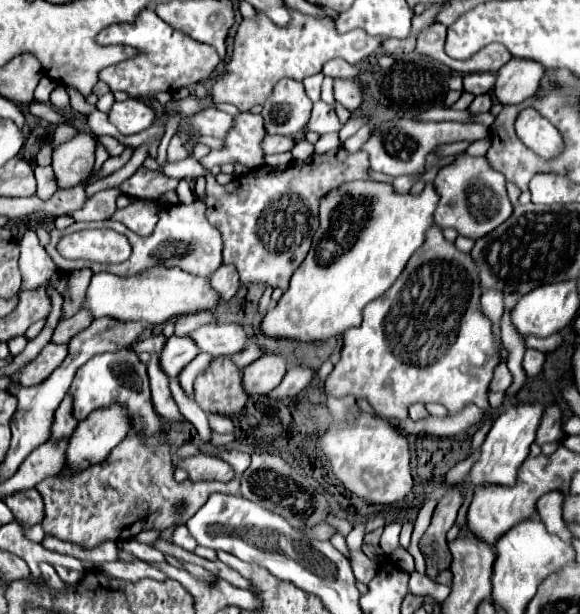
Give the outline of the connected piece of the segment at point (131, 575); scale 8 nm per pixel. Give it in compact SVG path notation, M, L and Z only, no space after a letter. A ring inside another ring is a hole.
M136 561L136 563L106 563L106 575L112 575L116 579L124 579L130 583L136 583L140 579L156 579L156 581L166 581L168 577L164 573L158 573L156 567Z

